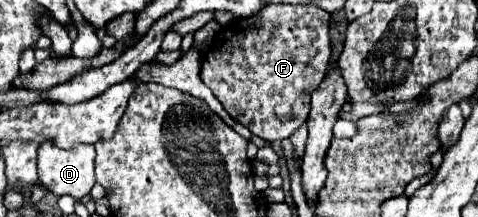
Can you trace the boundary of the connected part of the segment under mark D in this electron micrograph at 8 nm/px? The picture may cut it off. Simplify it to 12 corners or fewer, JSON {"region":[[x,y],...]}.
{"region":[[92,145],[38,149],[40,183],[80,201],[94,187]]}

